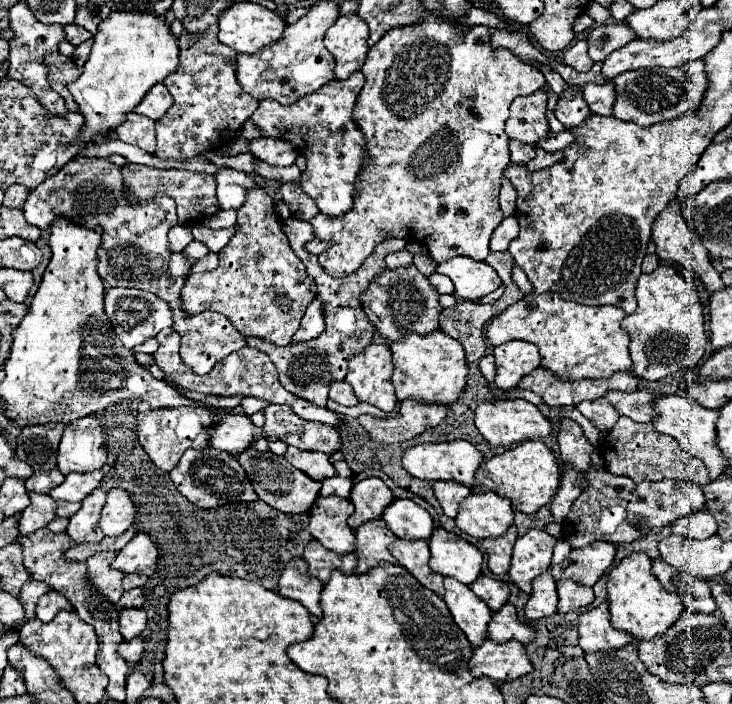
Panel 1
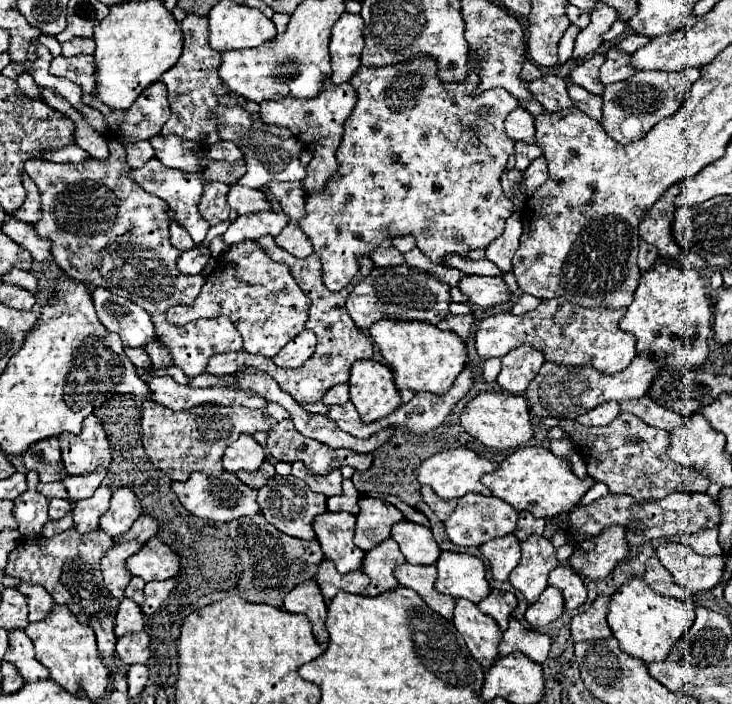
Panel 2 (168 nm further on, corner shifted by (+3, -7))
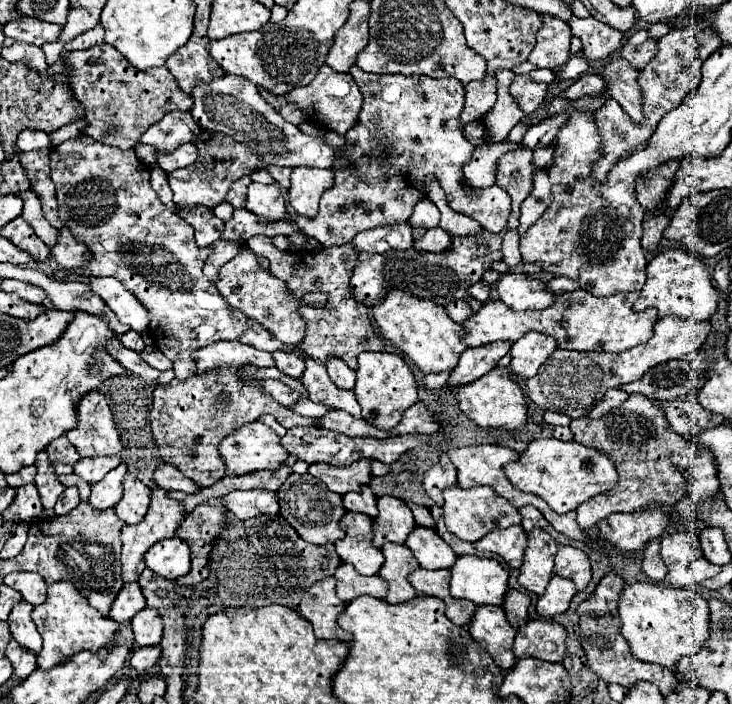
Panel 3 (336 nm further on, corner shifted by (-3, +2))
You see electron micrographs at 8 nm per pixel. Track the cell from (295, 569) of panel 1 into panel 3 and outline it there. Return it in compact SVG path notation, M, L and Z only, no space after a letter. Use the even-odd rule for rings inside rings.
M334 576L316 582L314 586L310 586L310 590L306 590L296 610L312 622L316 638L334 638L348 642L352 636L344 632L336 622L336 616L344 610L344 602L336 596L334 586Z

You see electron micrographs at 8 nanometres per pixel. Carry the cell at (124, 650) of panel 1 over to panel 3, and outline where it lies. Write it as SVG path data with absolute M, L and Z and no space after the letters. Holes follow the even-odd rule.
M144 608L132 618L134 632L134 648L158 646L162 638L162 620L154 608Z

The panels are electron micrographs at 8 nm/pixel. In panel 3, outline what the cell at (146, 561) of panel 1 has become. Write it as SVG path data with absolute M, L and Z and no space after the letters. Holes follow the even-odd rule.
M166 538L156 542L146 554L144 562L150 570L164 578L180 578L191 568L191 552L188 544L180 538Z

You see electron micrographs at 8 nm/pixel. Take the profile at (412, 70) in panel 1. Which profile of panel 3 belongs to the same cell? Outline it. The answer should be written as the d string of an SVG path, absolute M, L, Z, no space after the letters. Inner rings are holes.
M358 66L350 68L350 76L358 84L364 104L358 116L358 124L346 132L344 148L338 148L338 158L348 160L344 168L332 168L336 174L336 184L322 194L320 210L314 218L300 218L300 214L288 214L284 220L294 222L304 234L316 238L322 246L344 246L358 232L368 228L378 228L386 224L406 222L414 206L426 198L426 178L436 178L446 192L446 202L454 212L466 214L478 220L486 230L498 234L506 230L510 216L510 196L492 184L488 188L472 188L464 180L462 166L472 160L476 146L466 140L464 128L460 124L460 114L464 110L464 88L458 80L434 80L430 76L404 76L404 74L370 74Z

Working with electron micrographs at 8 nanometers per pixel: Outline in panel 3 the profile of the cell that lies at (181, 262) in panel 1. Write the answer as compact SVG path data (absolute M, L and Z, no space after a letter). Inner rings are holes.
M194 206L194 208L184 208L178 212L188 224L194 226L196 230L196 244L202 248L210 248L222 234L224 222L214 216L214 212L206 206Z

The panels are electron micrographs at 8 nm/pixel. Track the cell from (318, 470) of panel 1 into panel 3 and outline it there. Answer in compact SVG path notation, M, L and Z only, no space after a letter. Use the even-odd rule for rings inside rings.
M366 458L352 462L350 466L338 468L338 466L326 466L326 464L310 464L308 472L316 478L320 478L328 490L336 494L346 494L346 492L356 492L360 490L362 484L368 484L372 474L370 474L370 462Z

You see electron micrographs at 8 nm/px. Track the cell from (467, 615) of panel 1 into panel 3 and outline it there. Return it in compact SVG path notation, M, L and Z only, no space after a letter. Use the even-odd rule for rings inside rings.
M476 606L468 632L502 670L510 670L516 664L516 656L512 654L516 628L508 624L502 606Z

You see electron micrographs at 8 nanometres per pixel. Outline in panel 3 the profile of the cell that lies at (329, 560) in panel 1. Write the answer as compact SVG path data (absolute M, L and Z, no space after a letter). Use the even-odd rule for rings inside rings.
M346 562L338 566L338 570L334 572L334 578L336 578L336 594L344 602L350 602L360 594L370 594L376 598L386 596L386 582L380 578L380 574L362 576L354 570L354 566Z

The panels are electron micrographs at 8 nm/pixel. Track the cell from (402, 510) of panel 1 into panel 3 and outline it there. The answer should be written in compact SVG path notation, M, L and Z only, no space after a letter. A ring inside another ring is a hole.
M416 526L410 532L410 538L406 540L406 546L414 552L416 560L426 570L438 570L438 568L452 568L456 562L454 550L438 536L434 528Z

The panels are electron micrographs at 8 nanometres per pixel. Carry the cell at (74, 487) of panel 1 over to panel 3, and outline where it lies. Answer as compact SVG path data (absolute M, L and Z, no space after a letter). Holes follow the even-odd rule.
M96 456L96 458L80 458L74 466L74 474L78 474L82 480L96 484L102 476L106 476L112 468L120 464L120 456Z

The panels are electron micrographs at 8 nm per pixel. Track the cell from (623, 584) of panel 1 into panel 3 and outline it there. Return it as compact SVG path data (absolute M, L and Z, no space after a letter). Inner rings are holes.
M634 582L626 586L618 598L618 616L620 616L620 634L630 644L632 654L642 662L660 664L666 668L672 668L674 662L678 662L684 656L692 656L700 650L702 642L708 638L708 602L702 598L702 594L690 590L690 588L672 588L652 582Z

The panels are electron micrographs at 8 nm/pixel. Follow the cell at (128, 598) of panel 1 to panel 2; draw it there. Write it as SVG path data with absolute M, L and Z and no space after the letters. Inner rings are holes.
M168 579L166 581L152 581L146 583L144 595L146 595L146 603L142 605L142 613L144 615L152 615L170 595L170 591L176 587L176 579Z

